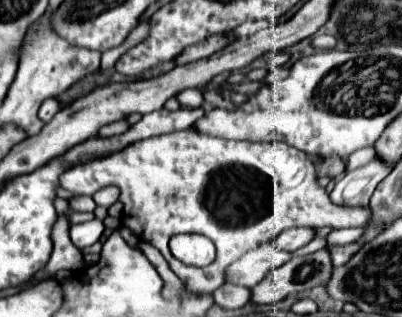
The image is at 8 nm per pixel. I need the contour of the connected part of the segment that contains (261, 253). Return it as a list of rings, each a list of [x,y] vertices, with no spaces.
[[[266,242],[256,250],[250,250],[242,258],[238,258],[234,264],[230,264],[226,270],[226,280],[238,286],[252,288],[256,286],[256,282],[260,282],[268,274],[270,268],[282,266],[290,258],[292,254],[280,252],[272,246],[272,242]]]

